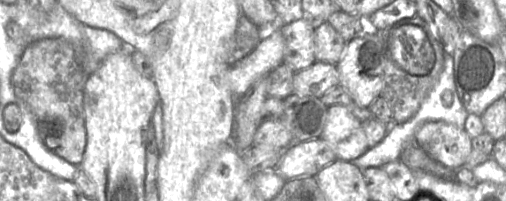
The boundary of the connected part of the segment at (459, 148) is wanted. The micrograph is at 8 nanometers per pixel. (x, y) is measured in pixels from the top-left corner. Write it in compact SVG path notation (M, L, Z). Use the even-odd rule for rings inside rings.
M443 121L420 125L415 142L431 158L450 169L464 167L473 150L472 138L463 128Z

